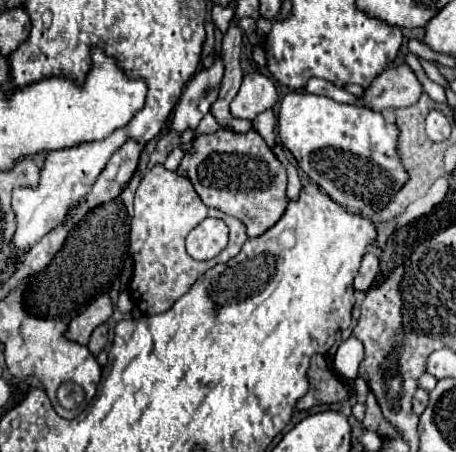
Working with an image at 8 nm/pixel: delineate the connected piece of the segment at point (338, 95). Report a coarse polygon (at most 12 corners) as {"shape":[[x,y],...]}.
{"shape":[[309,79],[307,87],[313,95],[341,99],[343,103],[357,103],[361,99],[335,89],[325,79]]}

